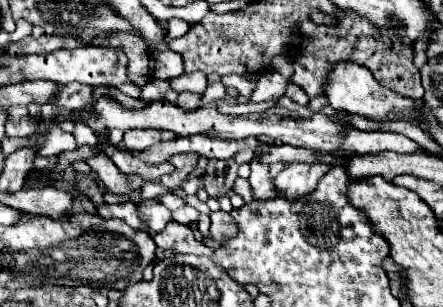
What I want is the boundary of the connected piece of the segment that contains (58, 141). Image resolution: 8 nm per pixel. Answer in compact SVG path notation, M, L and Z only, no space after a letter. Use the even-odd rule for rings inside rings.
M49 126L49 136L41 148L41 156L55 156L63 150L71 150L73 146L77 146L73 134L63 132L59 126Z

